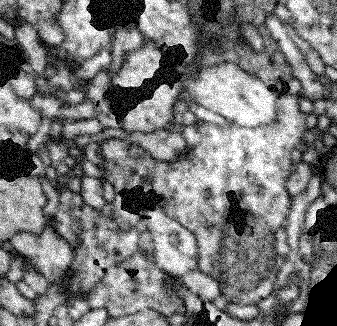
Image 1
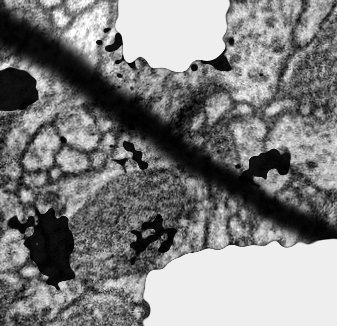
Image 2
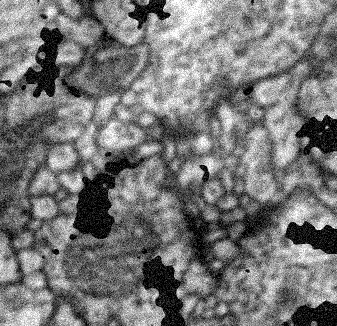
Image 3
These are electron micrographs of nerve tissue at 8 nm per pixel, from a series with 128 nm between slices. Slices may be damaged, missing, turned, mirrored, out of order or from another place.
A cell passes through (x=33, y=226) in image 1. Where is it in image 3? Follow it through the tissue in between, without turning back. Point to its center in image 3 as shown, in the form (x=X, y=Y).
(x=121, y=15)

